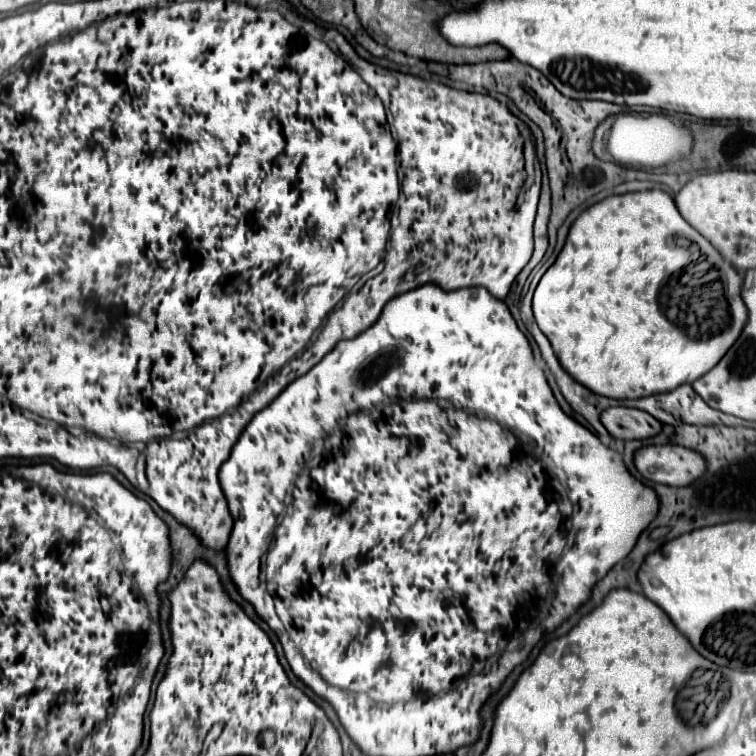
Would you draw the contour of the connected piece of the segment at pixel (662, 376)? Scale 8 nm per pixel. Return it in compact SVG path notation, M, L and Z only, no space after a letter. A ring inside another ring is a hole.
M652 189L652 191L636 191L636 193L612 195L612 197L604 199L604 201L588 207L586 211L582 211L580 217L572 223L568 239L566 239L566 245L560 251L558 259L554 261L554 265L540 279L540 283L538 283L536 291L534 291L532 307L534 307L536 323L546 333L546 337L550 339L550 343L552 343L552 347L554 347L558 359L560 359L560 365L576 381L580 381L584 387L588 387L590 391L596 391L598 395L604 395L604 397L612 397L612 399L636 399L636 397L648 397L648 395L656 395L656 393L664 393L664 391L676 389L682 383L692 383L698 377L702 377L704 373L708 373L722 359L722 355L740 337L740 333L742 333L742 329L746 325L746 319L748 319L748 309L746 309L746 305L744 305L744 301L740 297L740 287L742 287L742 279L740 279L738 271L730 263L726 263L722 259L722 255L692 225L688 225L684 221L684 217L676 209L674 199L666 191ZM698 257L702 257L704 261L708 261L718 271L716 281L706 281L708 293L694 293L696 287L692 285L692 289L688 289L688 291L692 291L692 295L688 295L688 297L684 297L684 295L678 295L678 297L662 295L662 293L668 293L670 285L674 285L670 277L676 275L676 273L680 273L684 267L688 267Z

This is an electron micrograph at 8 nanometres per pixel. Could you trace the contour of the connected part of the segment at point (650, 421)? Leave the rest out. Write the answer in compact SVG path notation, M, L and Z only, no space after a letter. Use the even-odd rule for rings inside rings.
M610 407L602 413L602 425L616 439L648 439L662 431L662 423L640 409Z

